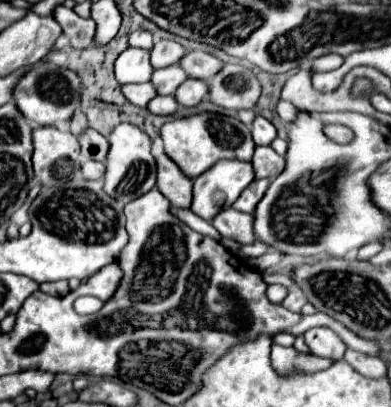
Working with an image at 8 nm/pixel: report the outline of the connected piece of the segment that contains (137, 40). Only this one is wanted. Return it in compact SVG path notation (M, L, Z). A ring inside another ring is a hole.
M134 31L134 33L130 33L130 47L140 47L140 49L150 51L154 47L152 33L148 33L148 31Z

